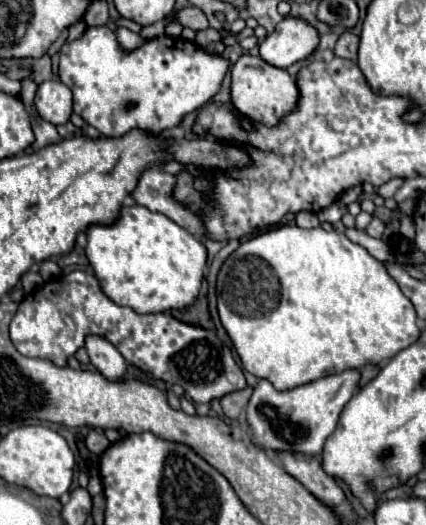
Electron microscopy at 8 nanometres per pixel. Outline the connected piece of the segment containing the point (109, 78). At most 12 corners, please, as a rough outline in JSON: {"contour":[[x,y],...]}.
{"contour":[[110,27],[60,51],[74,113],[104,137],[160,135],[230,61],[184,37],[126,53]]}

